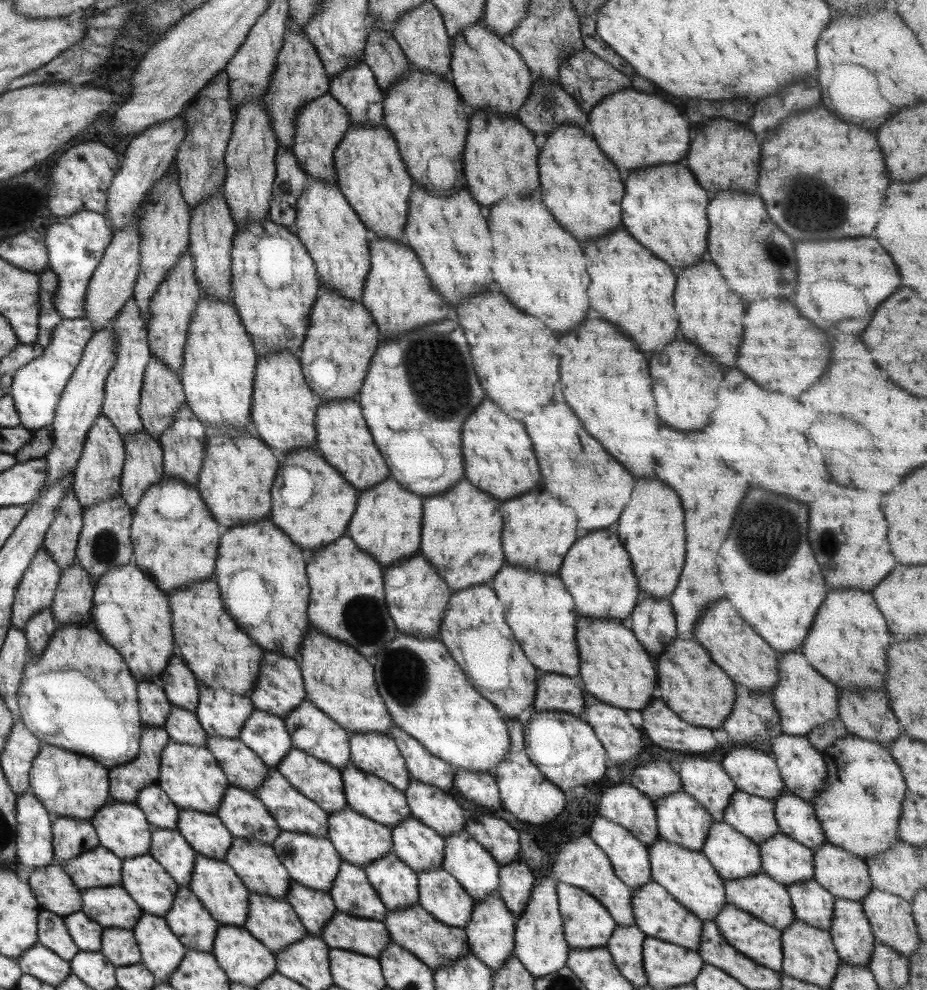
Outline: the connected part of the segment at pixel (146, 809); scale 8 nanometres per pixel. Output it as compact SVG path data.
M156 784L141 788L135 804L153 828L176 830L178 808Z

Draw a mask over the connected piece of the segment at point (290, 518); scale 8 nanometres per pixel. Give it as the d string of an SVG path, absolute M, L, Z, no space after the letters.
M301 448L297 452L291 452L291 454L285 456L283 464L305 468L313 478L315 488L313 488L313 494L309 497L309 500L301 508L297 508L297 510L287 508L279 498L281 476L277 474L270 490L271 508L269 518L272 523L283 534L289 536L291 542L305 553L315 551L315 549L319 549L345 535L347 525L352 517L351 514L353 514L353 508L356 506L358 492L355 492L329 464L325 464L322 458L317 458L313 450L303 450Z

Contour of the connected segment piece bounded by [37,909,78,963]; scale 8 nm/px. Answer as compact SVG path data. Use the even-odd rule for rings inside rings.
M40 910L38 914L38 943L54 952L61 960L70 962L78 951L65 928L64 917Z

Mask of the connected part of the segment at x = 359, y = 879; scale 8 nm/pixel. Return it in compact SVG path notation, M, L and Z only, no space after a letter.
M342 861L329 894L339 912L360 919L385 920L388 910L371 888L365 871L353 864Z

